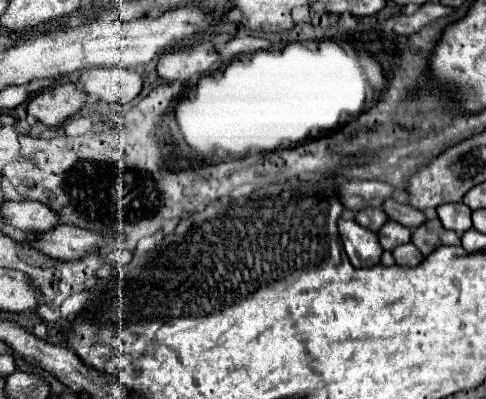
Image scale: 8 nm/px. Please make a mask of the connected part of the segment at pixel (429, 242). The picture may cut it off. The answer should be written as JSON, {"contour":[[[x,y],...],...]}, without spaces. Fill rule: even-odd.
{"contour":[[[432,217],[412,231],[412,243],[420,249],[422,255],[428,255],[440,245],[460,245],[460,237],[454,231],[444,229],[438,217]]]}

